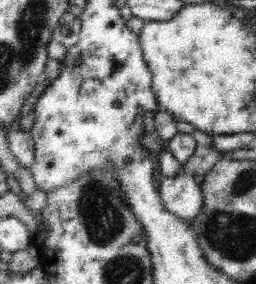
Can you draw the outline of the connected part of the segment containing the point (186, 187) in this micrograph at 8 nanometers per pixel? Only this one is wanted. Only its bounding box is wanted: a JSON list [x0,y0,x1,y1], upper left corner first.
[158,171,204,221]

